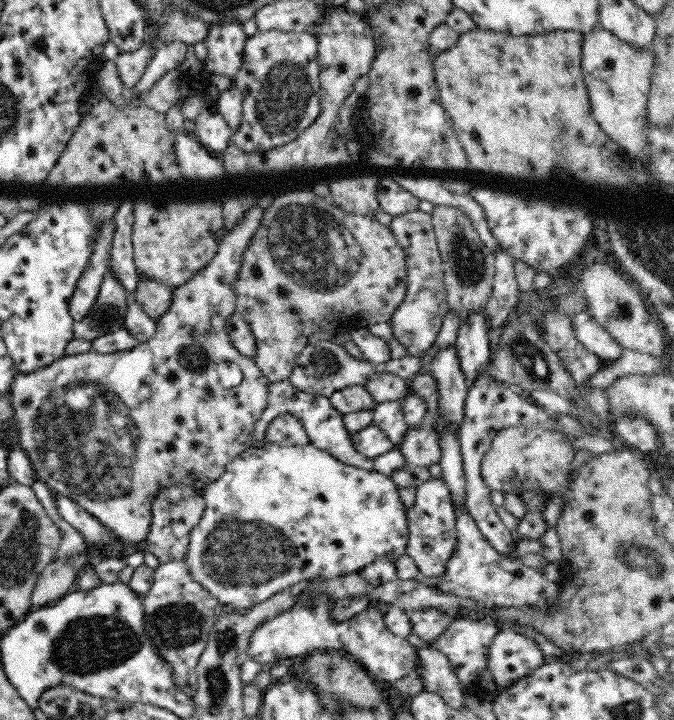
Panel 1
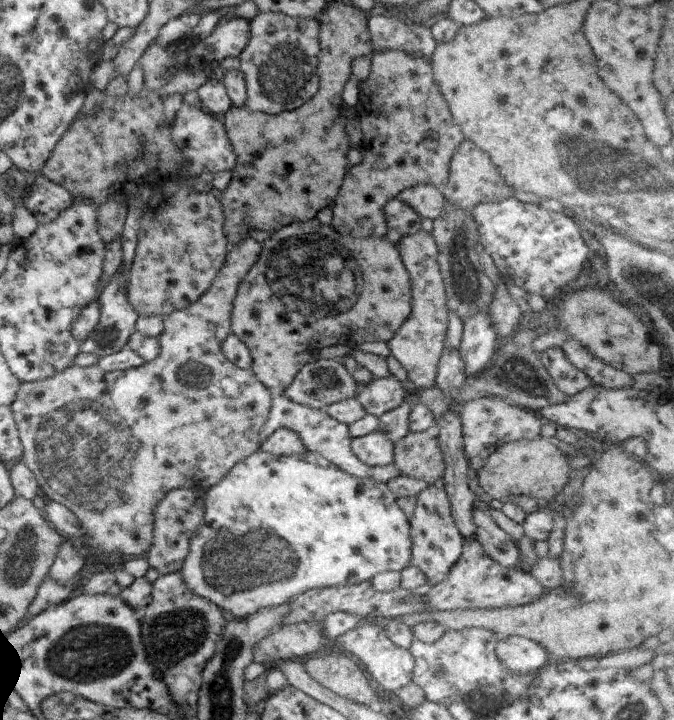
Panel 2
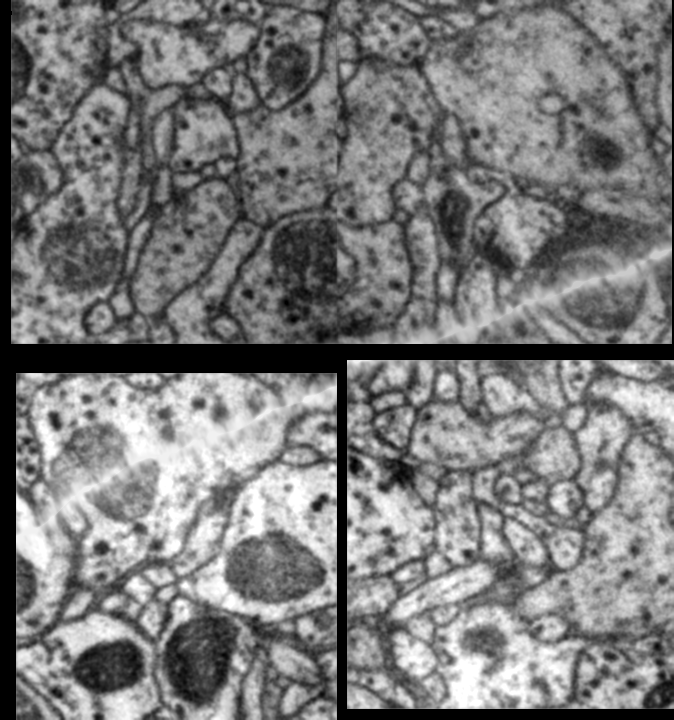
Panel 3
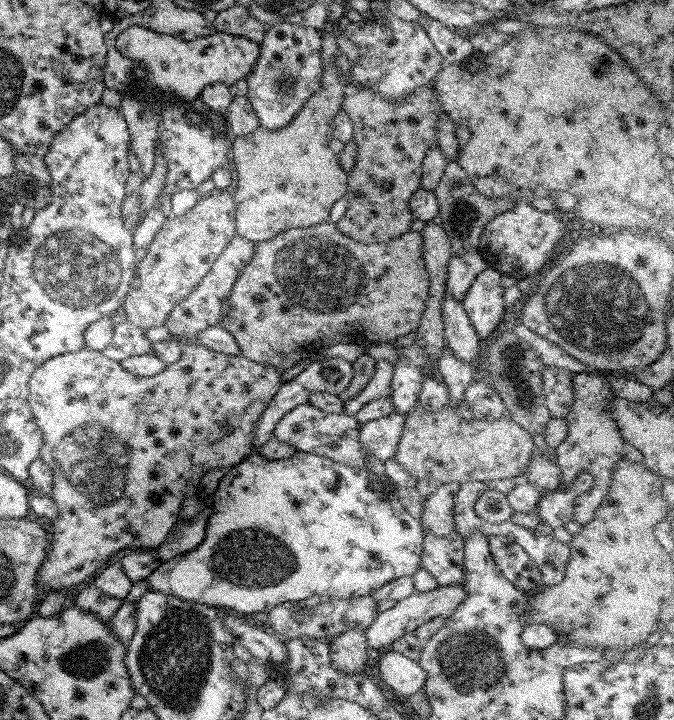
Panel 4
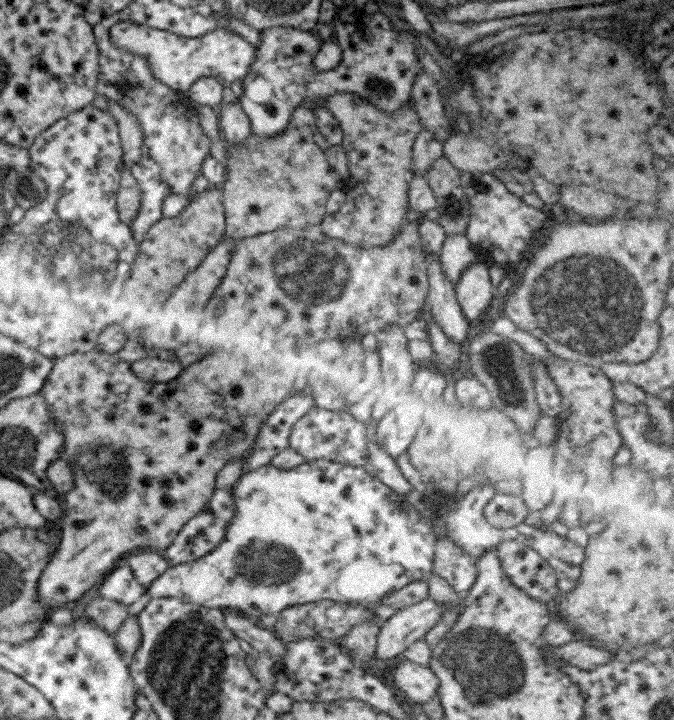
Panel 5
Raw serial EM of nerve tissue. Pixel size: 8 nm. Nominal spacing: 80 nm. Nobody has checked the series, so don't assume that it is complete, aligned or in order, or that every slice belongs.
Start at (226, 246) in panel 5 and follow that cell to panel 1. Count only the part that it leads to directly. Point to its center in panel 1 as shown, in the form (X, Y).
(107, 432)

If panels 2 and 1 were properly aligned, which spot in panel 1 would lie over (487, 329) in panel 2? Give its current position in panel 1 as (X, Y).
(488, 306)

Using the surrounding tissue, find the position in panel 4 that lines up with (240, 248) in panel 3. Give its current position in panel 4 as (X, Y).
(237, 261)

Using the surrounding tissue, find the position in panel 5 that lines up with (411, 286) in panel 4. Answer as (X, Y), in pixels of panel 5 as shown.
(401, 282)

